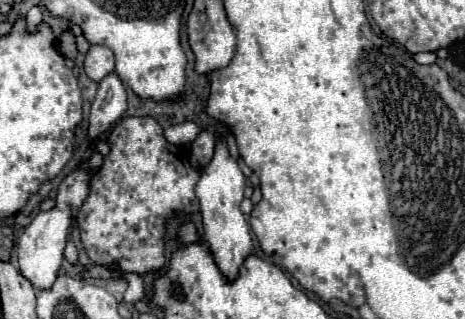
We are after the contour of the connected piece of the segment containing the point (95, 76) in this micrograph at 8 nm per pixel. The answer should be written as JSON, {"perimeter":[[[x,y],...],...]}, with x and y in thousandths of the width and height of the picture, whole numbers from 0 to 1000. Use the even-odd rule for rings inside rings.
{"perimeter":[[[196,144],[183,176],[183,226],[196,251],[213,257],[234,226],[247,219],[247,182],[243,163],[230,144]]]}

